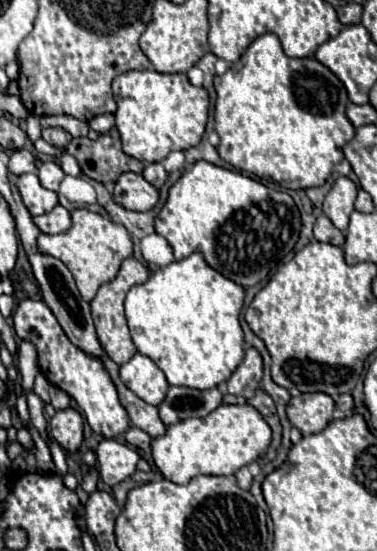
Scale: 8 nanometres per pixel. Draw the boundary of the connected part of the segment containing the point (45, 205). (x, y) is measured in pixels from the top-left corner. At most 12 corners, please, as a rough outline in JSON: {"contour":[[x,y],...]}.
{"contour":[[20,175],[16,185],[34,217],[58,205],[58,195],[38,175]]}

